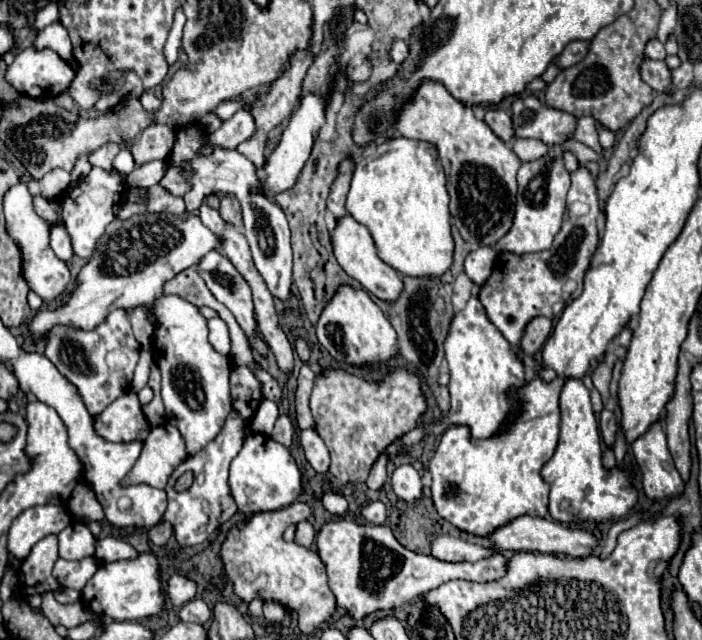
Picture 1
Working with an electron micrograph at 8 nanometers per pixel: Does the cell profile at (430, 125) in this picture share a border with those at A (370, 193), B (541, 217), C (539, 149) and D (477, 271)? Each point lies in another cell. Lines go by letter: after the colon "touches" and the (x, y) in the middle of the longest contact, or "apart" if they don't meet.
A: touches (441, 165)
B: touches (515, 205)
C: touches (515, 153)
D: touches (483, 245)

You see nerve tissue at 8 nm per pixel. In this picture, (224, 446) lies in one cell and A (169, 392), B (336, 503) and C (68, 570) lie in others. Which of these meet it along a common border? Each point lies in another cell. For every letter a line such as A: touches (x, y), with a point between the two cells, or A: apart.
A: touches (216, 433)
B: apart
C: apart

